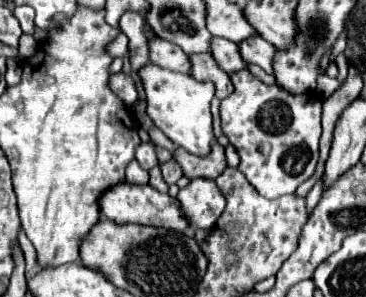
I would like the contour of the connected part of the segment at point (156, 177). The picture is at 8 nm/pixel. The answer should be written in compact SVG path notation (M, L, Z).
M158 165L150 169L150 181L148 181L148 185L152 185L152 187L154 187L156 191L160 191L160 193L168 193L168 185L164 183L162 173L160 173L160 167L158 167Z

